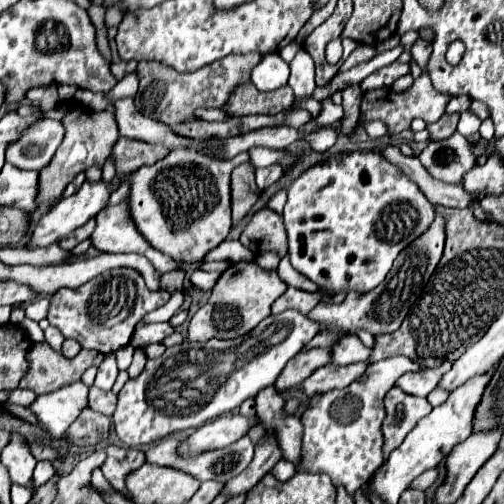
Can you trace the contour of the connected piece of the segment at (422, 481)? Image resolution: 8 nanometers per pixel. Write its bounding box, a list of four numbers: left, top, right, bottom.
[410,469,438,489]

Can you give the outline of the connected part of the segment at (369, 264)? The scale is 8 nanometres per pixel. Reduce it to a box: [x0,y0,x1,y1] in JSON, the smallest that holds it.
[284,149,434,293]

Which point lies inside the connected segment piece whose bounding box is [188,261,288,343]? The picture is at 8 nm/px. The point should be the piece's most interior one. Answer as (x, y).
(245, 292)

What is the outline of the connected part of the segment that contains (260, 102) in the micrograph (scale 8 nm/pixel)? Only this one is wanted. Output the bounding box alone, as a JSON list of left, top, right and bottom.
[222,83,294,117]

